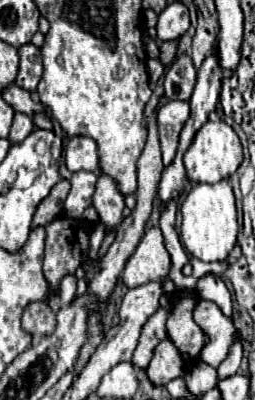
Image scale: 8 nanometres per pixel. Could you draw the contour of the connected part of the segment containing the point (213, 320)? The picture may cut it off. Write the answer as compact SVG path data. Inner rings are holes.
M199 299L195 307L195 323L209 337L209 341L201 350L201 357L198 361L217 369L223 363L223 359L227 357L229 347L235 341L237 329L233 321L227 315L223 315L223 311L215 303L203 301L203 299Z

